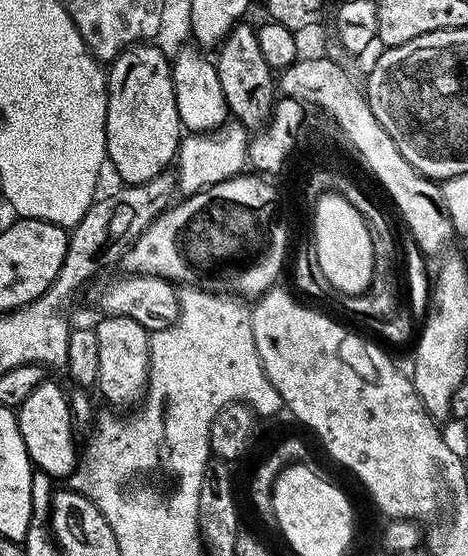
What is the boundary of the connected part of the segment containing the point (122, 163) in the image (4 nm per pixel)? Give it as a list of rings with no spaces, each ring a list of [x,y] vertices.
[[[140,43],[131,45],[125,51],[121,51],[121,55],[117,55],[114,61],[110,62],[109,68],[106,70],[107,75],[107,114],[105,115],[105,143],[107,144],[107,159],[110,168],[115,168],[115,173],[120,177],[123,185],[144,185],[149,179],[153,179],[159,173],[164,172],[168,168],[167,165],[176,160],[179,152],[179,142],[181,140],[181,122],[179,120],[179,108],[177,107],[177,99],[175,98],[175,84],[173,83],[173,75],[171,74],[171,61],[155,46],[155,43]]]

